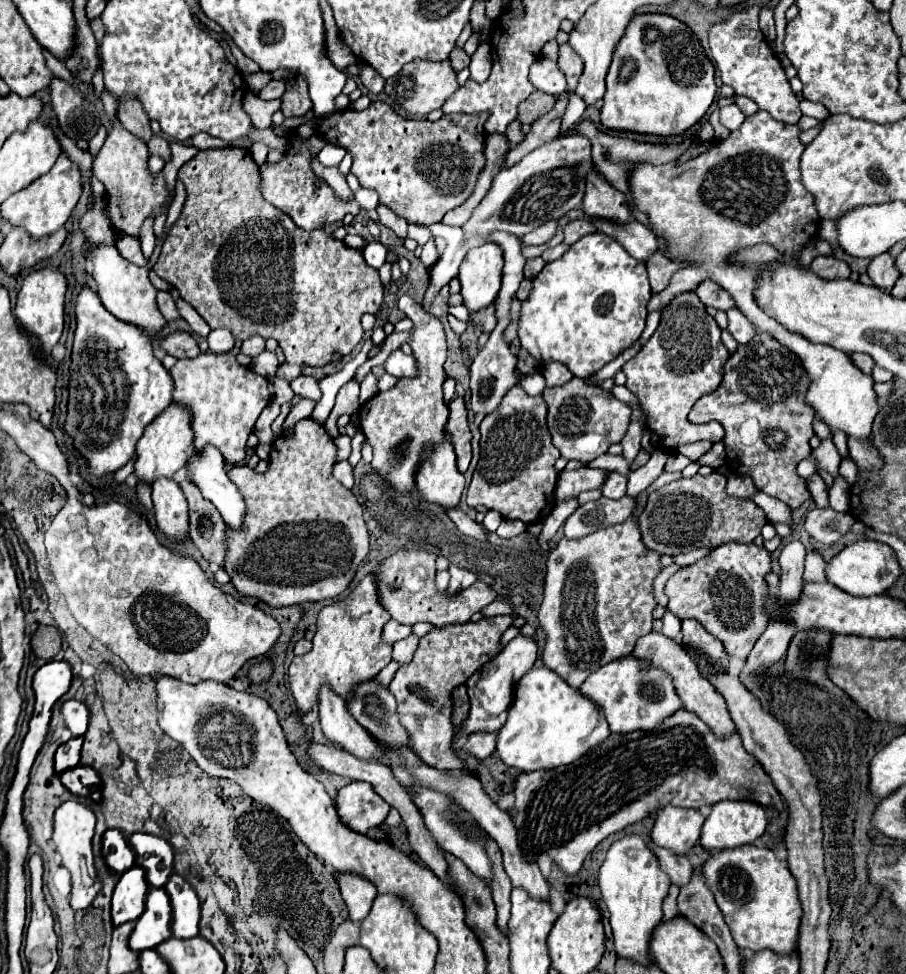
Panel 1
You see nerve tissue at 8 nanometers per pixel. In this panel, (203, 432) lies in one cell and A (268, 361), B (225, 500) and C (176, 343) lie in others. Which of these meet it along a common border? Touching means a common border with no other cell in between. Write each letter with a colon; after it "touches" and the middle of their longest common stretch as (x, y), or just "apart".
A: touches (257, 373)
B: touches (216, 450)
C: touches (188, 357)

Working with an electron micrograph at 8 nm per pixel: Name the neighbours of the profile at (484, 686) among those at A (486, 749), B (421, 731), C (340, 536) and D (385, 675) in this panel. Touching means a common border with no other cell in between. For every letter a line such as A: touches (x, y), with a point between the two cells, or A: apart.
A: touches (483, 731)
B: touches (482, 667)
C: apart
D: apart

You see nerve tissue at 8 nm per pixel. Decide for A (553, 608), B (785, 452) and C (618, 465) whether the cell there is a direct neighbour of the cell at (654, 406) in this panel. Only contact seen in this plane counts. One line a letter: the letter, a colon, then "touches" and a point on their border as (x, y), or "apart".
A: touches (663, 449)
B: touches (705, 396)
C: apart

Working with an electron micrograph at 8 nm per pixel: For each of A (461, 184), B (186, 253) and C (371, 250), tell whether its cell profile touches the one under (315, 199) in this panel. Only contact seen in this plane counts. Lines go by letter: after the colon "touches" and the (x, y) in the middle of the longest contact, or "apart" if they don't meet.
A: touches (321, 136)
B: touches (279, 208)
C: apart

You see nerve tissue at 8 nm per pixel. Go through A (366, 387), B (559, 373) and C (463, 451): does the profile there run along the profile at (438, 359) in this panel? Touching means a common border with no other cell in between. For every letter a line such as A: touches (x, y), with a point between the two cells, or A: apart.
A: touches (369, 398)
B: apart
C: touches (448, 416)

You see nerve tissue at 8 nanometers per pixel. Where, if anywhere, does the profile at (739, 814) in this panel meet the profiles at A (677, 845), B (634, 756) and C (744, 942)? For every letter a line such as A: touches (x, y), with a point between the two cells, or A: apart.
A: touches (701, 830)
B: touches (743, 799)
C: touches (732, 847)

